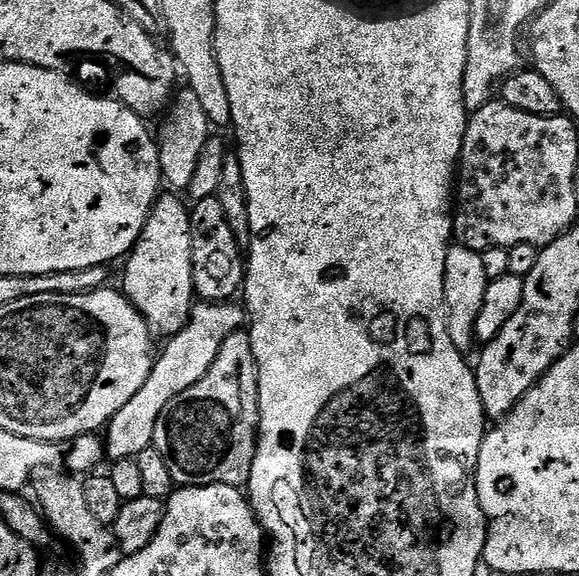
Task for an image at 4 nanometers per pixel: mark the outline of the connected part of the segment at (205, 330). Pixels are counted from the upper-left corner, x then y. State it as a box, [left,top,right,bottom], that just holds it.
[106,302,246,461]

